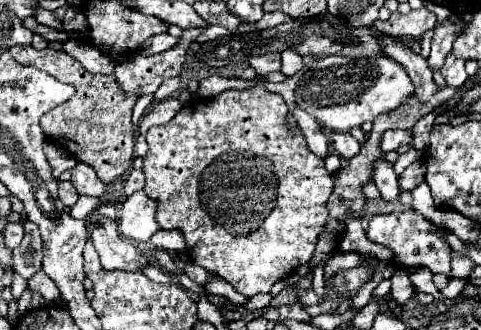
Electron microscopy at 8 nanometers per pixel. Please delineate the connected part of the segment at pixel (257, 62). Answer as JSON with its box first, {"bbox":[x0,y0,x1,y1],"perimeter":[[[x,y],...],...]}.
{"bbox":[250,53,280,75],"perimeter":[[[266,53],[260,57],[250,57],[250,67],[258,75],[268,75],[272,71],[280,71],[280,53]]]}

